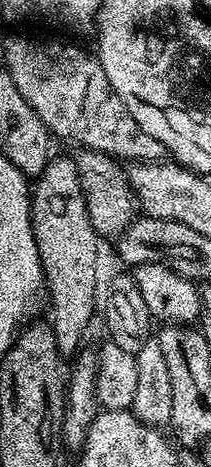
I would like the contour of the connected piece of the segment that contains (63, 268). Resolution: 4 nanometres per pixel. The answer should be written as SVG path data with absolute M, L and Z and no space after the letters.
M60 156L49 159L40 176L35 177L32 193L32 233L38 246L40 261L44 266L46 288L52 292L52 317L50 323L61 357L72 358L77 355L80 343L92 324L92 315L98 312L98 292L96 296L96 255L99 254L98 237L91 225L90 214L84 201L83 188L80 185L79 172L76 161L72 158Z

